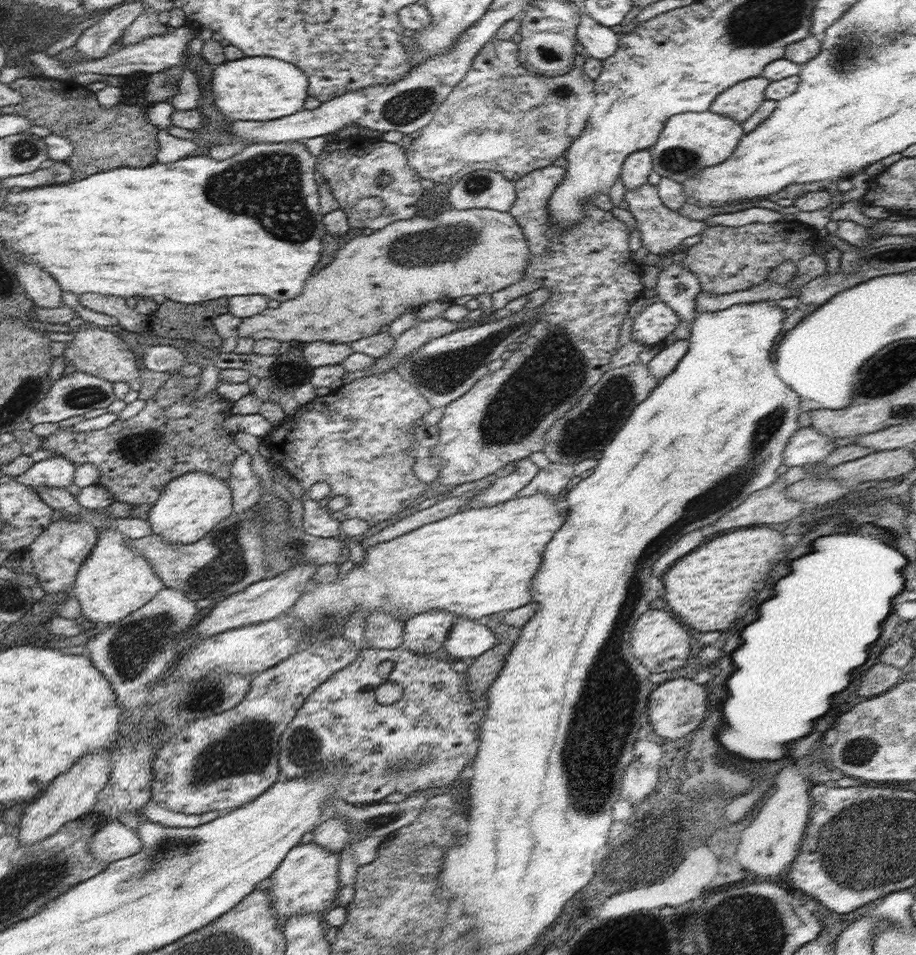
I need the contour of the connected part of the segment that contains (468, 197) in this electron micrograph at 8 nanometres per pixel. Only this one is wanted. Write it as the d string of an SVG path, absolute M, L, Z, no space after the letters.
M480 169L464 175L451 186L449 198L452 207L458 211L492 208L509 212L516 202L516 188L501 172Z

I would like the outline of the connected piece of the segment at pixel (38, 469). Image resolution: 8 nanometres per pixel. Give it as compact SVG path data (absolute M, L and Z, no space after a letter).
M57 455L35 462L25 474L14 479L33 489L43 486L67 489L70 484L74 483L75 470L76 466L71 460Z

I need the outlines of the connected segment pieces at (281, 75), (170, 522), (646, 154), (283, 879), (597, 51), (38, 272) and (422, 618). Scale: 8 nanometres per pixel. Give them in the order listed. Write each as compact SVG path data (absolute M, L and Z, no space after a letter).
M245 55L242 60L224 62L213 70L212 97L226 118L232 120L274 120L290 116L305 108L308 79L303 70L294 64L268 58Z
M190 472L169 481L149 510L154 533L172 544L192 544L204 538L221 520L233 513L233 496L225 480L204 472Z
M644 149L627 156L619 177L623 180L624 188L630 192L630 190L640 188L642 184L648 183L648 176L653 171L651 149Z
M314 842L299 844L288 852L267 881L267 891L280 922L295 914L328 911L335 905L340 886L338 860L339 854Z
M580 11L581 19L577 28L577 40L582 51L588 57L598 60L610 58L619 47L620 35L614 33L609 26L596 22L589 14Z
M20 264L16 268L16 276L18 276L18 280L20 280L26 294L37 306L56 308L64 303L60 286L40 266Z
M436 608L410 617L403 626L401 646L415 654L436 652L443 646L455 618L449 610Z

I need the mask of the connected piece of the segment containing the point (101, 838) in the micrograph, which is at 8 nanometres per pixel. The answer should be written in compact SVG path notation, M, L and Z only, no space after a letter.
M108 820L95 832L89 844L91 855L108 865L136 854L141 848L142 841L137 829L119 820Z

